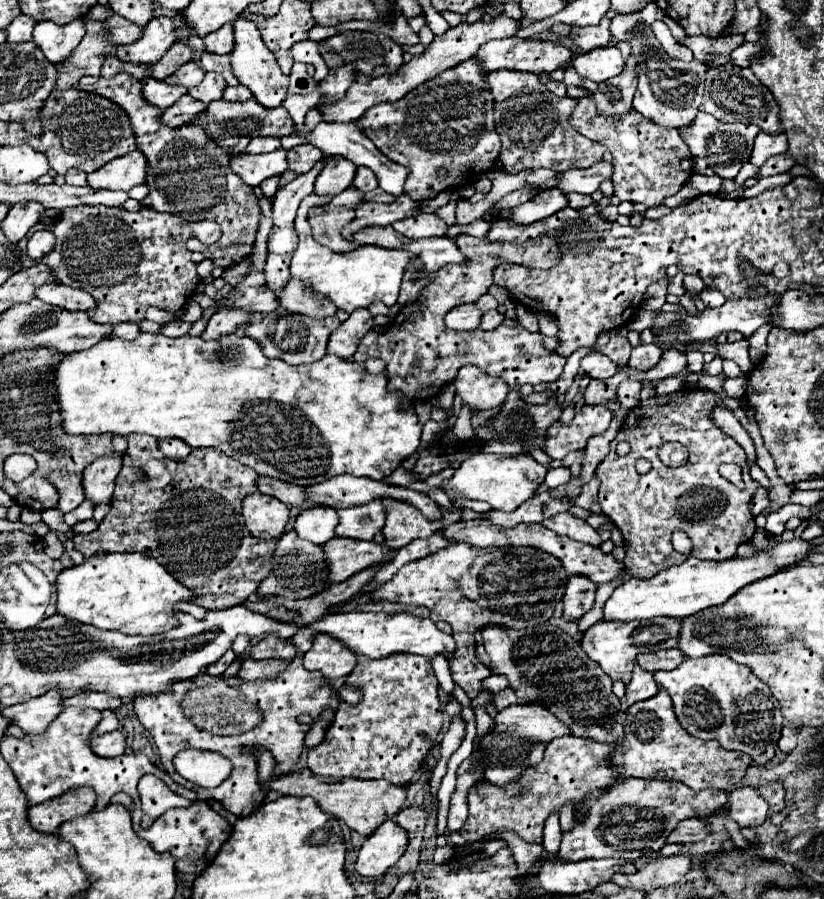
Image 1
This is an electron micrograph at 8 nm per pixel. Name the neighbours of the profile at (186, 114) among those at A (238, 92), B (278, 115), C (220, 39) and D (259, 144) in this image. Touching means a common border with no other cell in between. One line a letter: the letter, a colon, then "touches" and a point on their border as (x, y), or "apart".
A: apart
B: touches (201, 115)
C: apart
D: apart

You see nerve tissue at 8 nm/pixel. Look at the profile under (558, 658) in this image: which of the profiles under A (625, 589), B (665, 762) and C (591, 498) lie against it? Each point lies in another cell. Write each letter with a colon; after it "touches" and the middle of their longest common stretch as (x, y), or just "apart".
A: apart
B: touches (606, 742)
C: apart

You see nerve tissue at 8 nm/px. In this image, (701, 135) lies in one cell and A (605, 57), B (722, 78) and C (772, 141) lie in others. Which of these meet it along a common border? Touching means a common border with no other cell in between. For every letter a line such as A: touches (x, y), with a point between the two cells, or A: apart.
A: apart
B: touches (730, 122)
C: touches (753, 145)

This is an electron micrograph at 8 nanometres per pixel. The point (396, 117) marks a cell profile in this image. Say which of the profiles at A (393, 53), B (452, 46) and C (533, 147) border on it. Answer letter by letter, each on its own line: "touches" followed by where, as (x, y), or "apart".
A: apart
B: touches (414, 88)
C: touches (493, 114)

